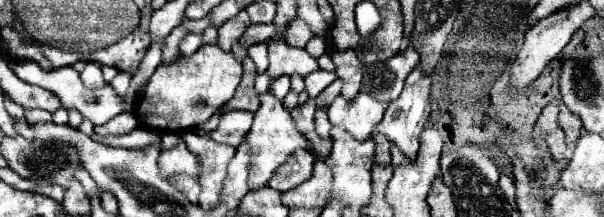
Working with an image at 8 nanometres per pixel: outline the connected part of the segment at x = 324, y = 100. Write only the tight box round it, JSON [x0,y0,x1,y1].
[317,78,343,108]

